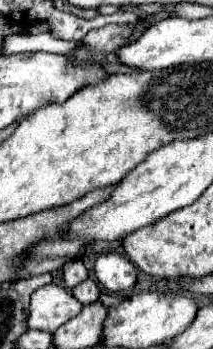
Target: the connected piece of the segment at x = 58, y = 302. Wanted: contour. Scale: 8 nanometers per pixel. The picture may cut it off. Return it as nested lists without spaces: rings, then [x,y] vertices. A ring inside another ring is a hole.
[[[47,284],[33,292],[29,306],[29,328],[55,332],[61,324],[75,318],[83,304],[73,294],[57,284]]]

